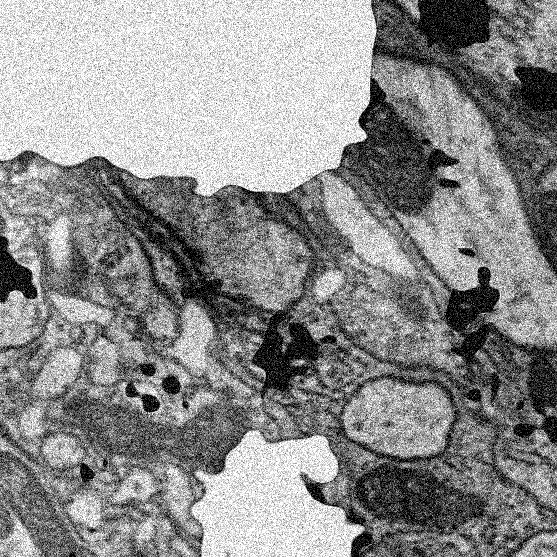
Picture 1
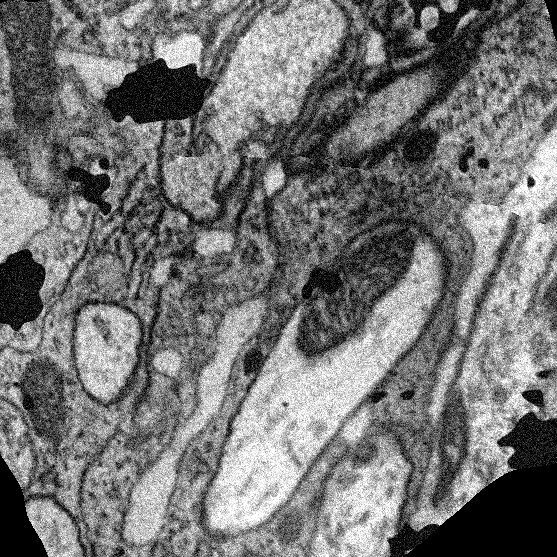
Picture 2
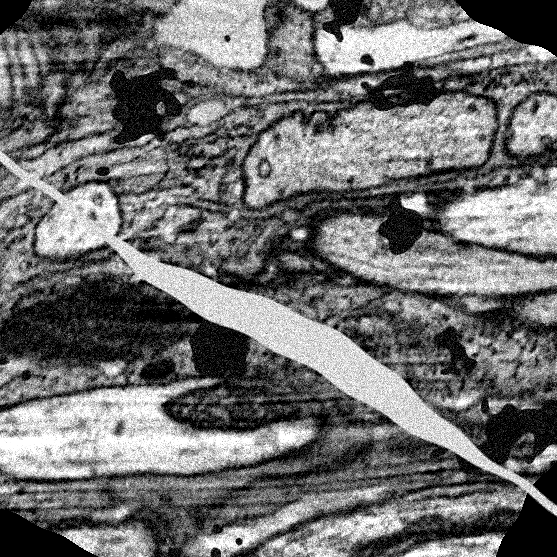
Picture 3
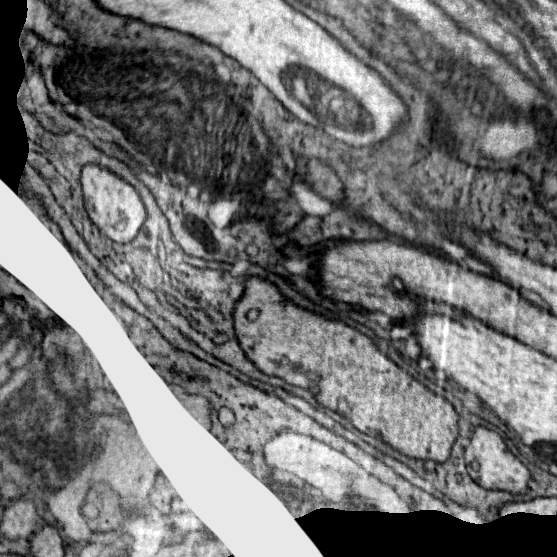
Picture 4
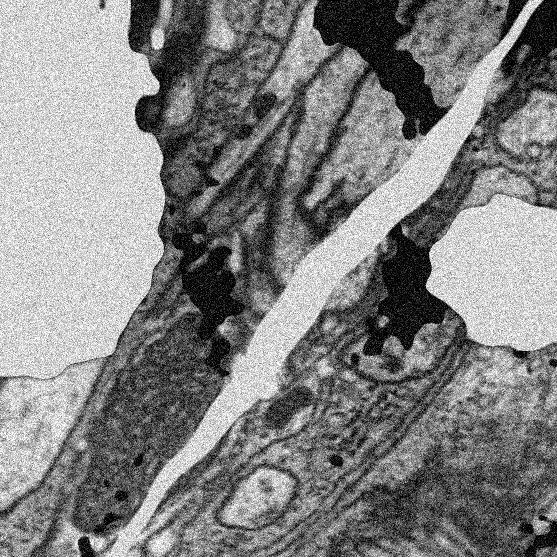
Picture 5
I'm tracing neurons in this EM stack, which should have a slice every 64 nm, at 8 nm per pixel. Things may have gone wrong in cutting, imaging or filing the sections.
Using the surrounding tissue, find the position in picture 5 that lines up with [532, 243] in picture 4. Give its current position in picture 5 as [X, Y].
[270, 50]

